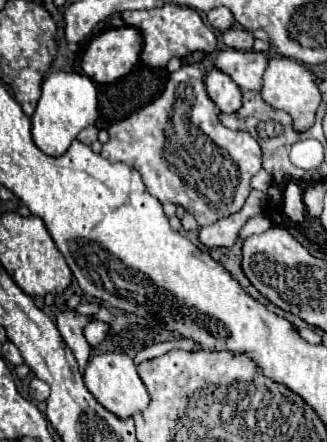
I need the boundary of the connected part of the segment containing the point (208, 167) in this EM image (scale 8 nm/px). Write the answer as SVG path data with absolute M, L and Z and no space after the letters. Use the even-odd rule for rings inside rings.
M182 65L178 71L174 71L160 97L156 97L140 111L130 114L124 121L111 124L108 135L110 139L102 147L102 157L112 163L122 161L134 167L140 173L146 191L150 195L154 195L162 203L170 201L174 205L184 207L186 213L194 215L198 227L214 225L218 219L238 213L248 193L252 191L250 179L262 169L262 151L258 141L250 133L232 131L218 121L218 107L208 97L204 87L204 75L194 65ZM190 129L198 129L200 135L204 135L210 143L168 143L168 141L180 141L182 131L190 131Z

